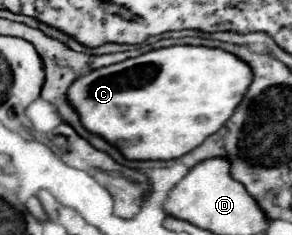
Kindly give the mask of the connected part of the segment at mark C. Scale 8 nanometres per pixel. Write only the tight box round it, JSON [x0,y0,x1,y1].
[66,46,252,160]

